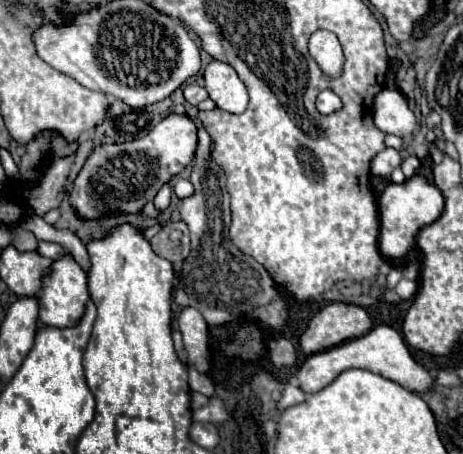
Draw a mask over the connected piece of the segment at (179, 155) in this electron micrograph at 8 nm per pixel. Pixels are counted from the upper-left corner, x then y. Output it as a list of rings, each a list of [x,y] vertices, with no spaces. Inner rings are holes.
[[[187,115],[165,117],[151,133],[135,141],[97,145],[75,179],[69,203],[79,219],[103,219],[109,213],[137,215],[173,175],[179,175],[191,163],[195,149],[197,127]]]

